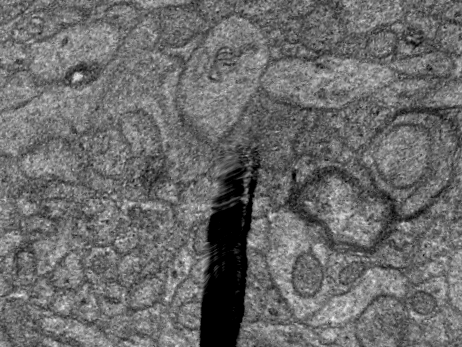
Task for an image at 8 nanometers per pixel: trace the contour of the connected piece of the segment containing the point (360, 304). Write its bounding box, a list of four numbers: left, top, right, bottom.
[304,265,410,330]

